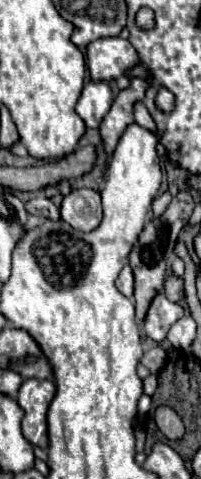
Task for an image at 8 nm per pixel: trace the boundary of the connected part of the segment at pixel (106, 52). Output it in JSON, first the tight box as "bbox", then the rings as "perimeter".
{"bbox":[87,37,141,81],"perimeter":[[[123,37],[97,39],[87,47],[87,67],[93,81],[111,81],[129,73],[141,59]]]}

